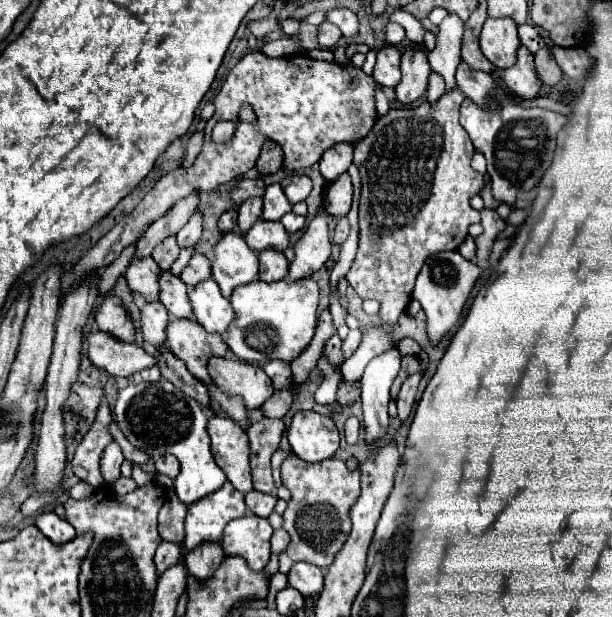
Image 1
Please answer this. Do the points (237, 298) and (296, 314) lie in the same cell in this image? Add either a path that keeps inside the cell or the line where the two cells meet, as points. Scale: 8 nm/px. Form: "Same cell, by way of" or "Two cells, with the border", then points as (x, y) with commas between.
Same cell, by way of (293, 310)

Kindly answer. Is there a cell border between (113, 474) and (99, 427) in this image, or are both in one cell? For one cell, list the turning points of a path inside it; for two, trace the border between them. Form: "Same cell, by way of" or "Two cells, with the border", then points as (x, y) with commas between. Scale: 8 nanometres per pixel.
Two cells, with the border (106, 483), (105, 479), (103, 478), (103, 475), (101, 474), (100, 461), (101, 456), (105, 451), (105, 448), (113, 441)

